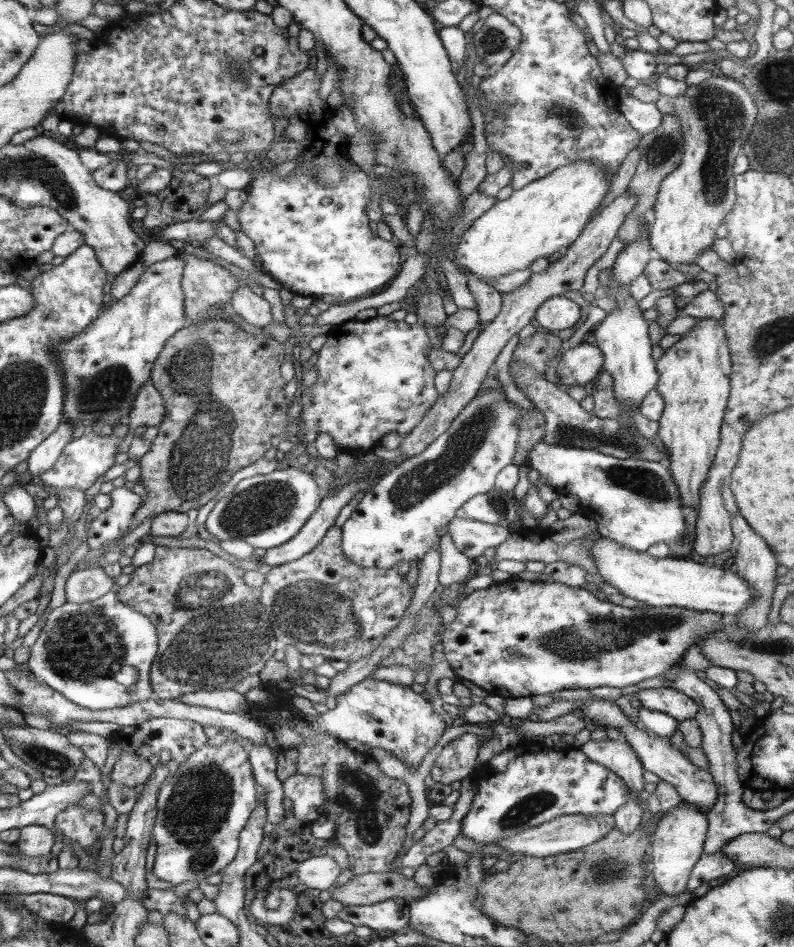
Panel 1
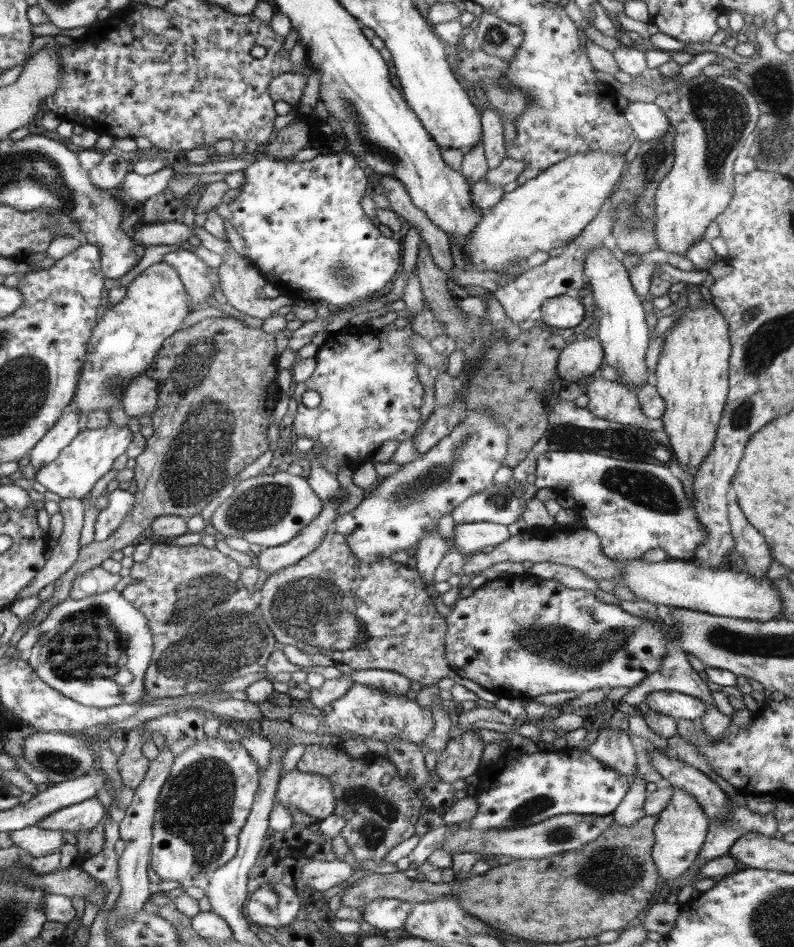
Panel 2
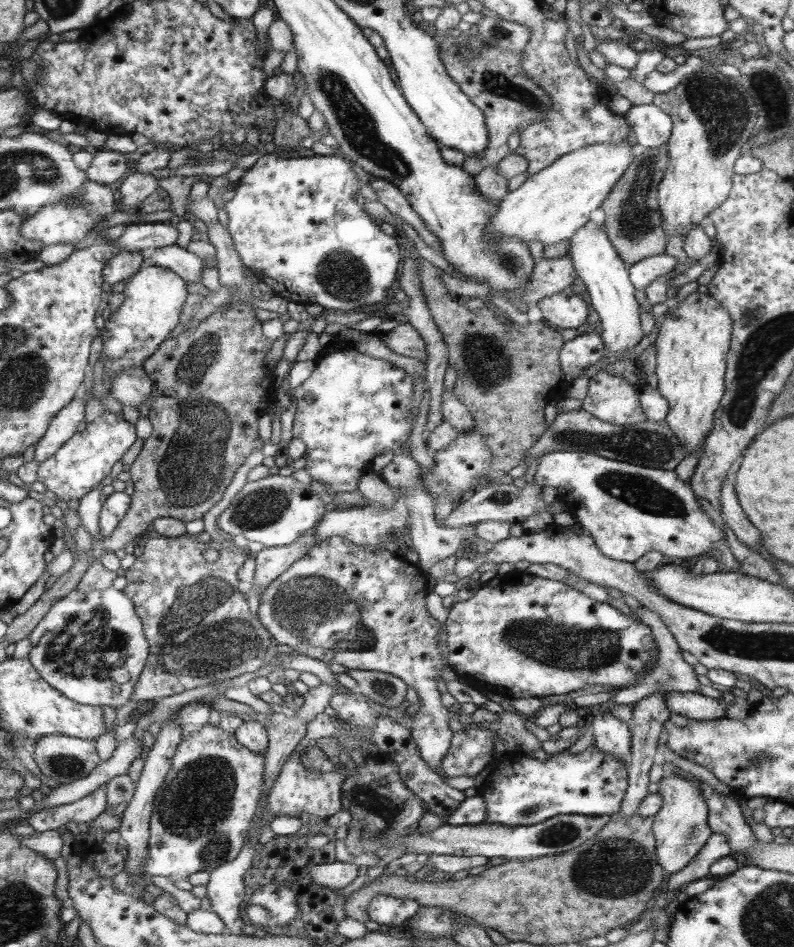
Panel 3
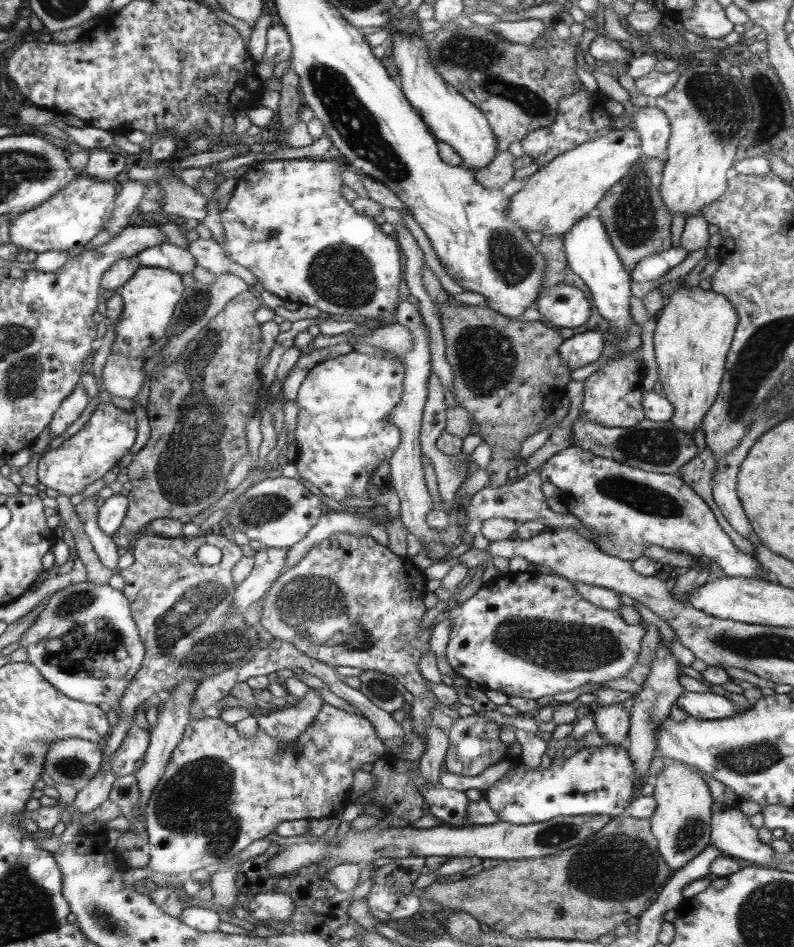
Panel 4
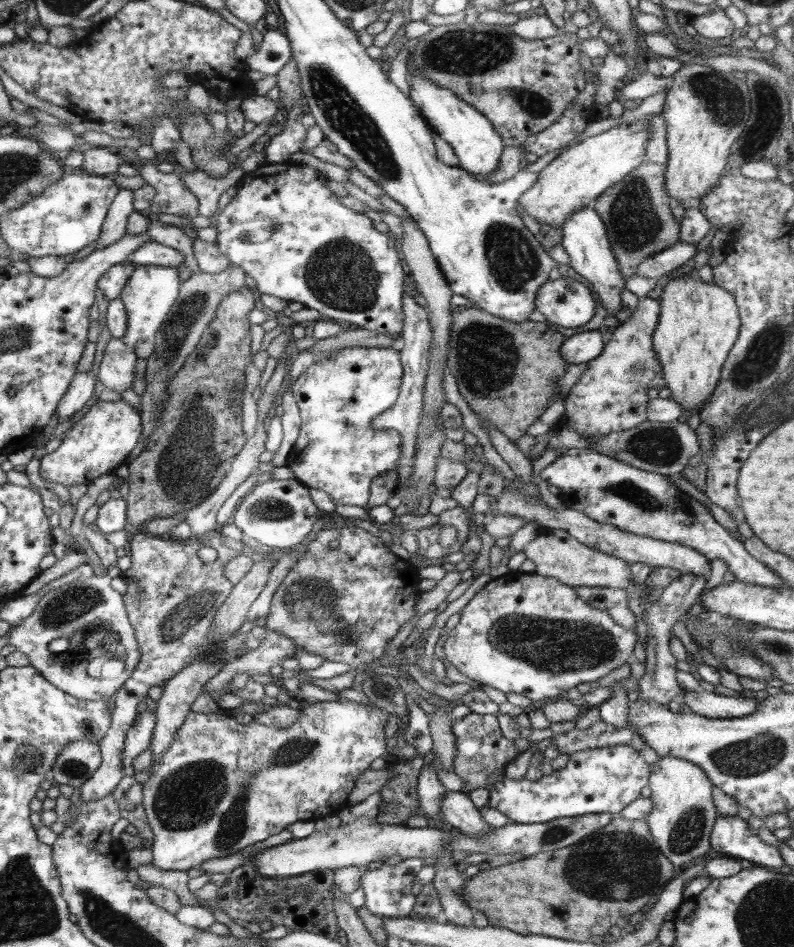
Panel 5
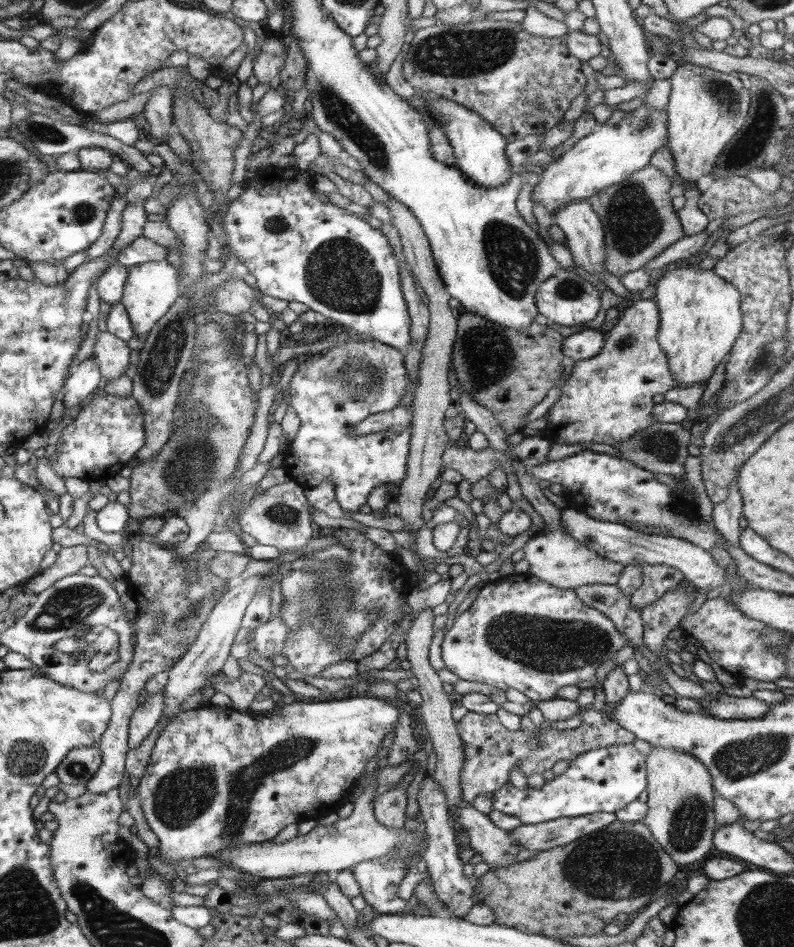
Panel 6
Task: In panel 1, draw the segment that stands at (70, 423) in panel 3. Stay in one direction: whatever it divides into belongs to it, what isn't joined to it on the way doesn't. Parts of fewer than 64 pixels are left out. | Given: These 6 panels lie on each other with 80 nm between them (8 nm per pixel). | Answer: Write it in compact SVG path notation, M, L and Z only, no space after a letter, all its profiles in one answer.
M62 423L47 441L40 444L38 448L27 459L28 471L34 479L38 479L42 473L54 467L66 445L73 440L72 425Z

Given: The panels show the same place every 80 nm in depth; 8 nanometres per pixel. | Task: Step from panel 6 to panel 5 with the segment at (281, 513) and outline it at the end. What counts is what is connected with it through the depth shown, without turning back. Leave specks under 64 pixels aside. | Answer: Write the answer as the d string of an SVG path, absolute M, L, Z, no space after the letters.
M298 479L266 480L239 500L231 522L240 528L246 539L254 538L261 545L270 546L277 552L294 550L300 544L300 540L308 538L308 534L312 530L312 516L320 516L320 510L316 507L314 500L310 498L310 492L306 488L306 484L299 482Z

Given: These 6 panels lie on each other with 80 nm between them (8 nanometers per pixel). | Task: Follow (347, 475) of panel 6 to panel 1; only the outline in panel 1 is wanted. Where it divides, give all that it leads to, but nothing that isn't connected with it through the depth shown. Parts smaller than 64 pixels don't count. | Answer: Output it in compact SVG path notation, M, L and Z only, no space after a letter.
M377 315L376 317L366 320L354 318L351 321L342 323L341 325L333 326L331 331L326 335L326 338L326 342L318 351L318 360L315 362L315 366L318 368L318 378L316 383L306 388L303 385L300 385L297 392L297 396L299 397L298 404L300 404L302 408L298 420L300 427L302 427L302 431L308 432L316 429L318 430L318 434L329 434L332 436L337 450L350 452L356 456L372 452L376 446L380 444L384 435L390 432L396 432L402 436L402 438L406 438L406 436L414 430L414 427L422 422L422 417L426 414L426 411L439 397L438 391L436 391L436 387L434 387L434 376L436 376L437 370L428 360L428 353L432 347L433 340L428 336L428 332L424 329L423 323L420 320L412 318L404 321L396 321L389 318L388 315Z

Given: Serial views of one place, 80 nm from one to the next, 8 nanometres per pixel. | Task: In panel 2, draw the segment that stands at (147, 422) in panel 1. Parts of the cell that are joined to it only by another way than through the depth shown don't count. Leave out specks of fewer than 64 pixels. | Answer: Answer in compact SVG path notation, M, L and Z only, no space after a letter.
M141 374L127 384L121 404L129 417L139 419L142 414L153 414L159 403L158 397L156 381Z

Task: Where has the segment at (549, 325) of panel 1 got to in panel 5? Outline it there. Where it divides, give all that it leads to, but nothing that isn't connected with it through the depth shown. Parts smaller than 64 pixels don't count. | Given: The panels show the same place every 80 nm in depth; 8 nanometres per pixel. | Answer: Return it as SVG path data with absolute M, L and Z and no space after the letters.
M560 277L545 282L539 289L535 298L536 310L539 310L544 320L549 324L564 326L564 328L576 328L592 320L596 311L596 300L592 296L593 291L583 283L570 277Z

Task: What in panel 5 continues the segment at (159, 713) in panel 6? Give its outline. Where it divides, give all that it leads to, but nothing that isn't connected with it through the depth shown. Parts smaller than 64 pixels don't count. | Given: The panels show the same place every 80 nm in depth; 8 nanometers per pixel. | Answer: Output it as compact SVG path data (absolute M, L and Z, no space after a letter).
M148 708L136 719L132 728L127 730L122 757L124 775L134 776L136 770L133 767L133 760L149 748L155 722L156 712L150 711Z

